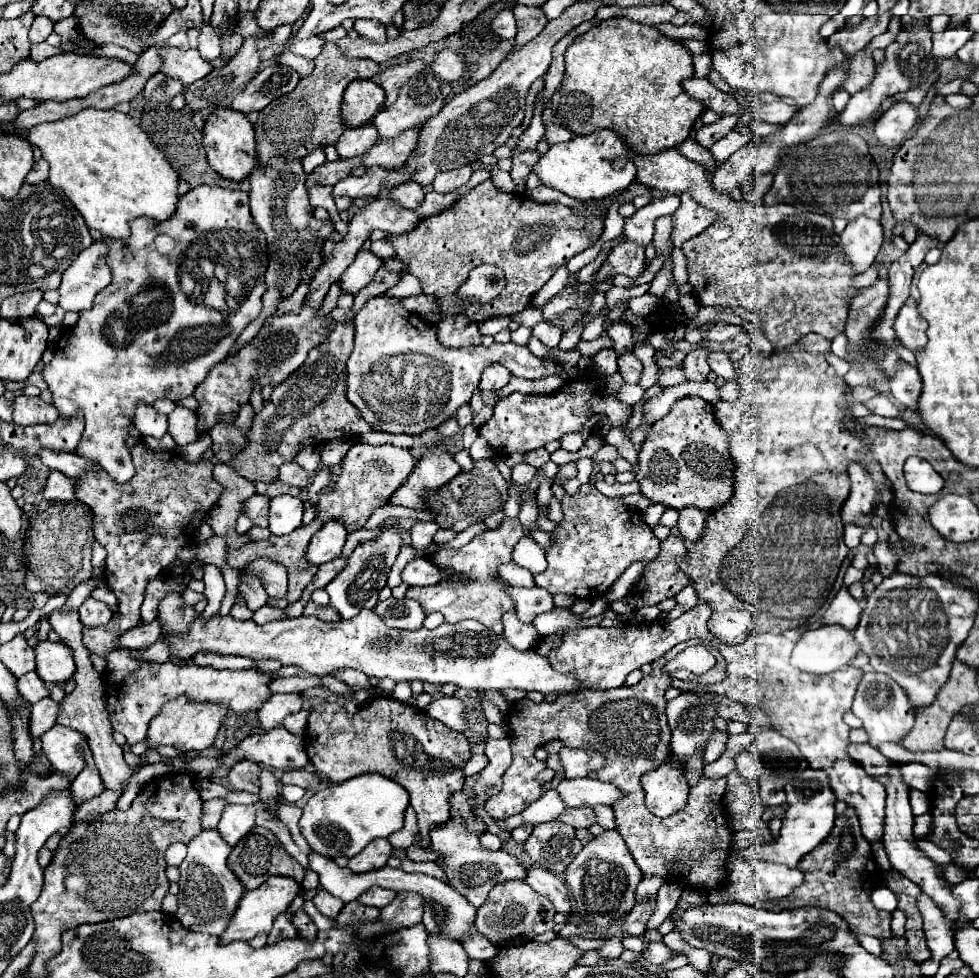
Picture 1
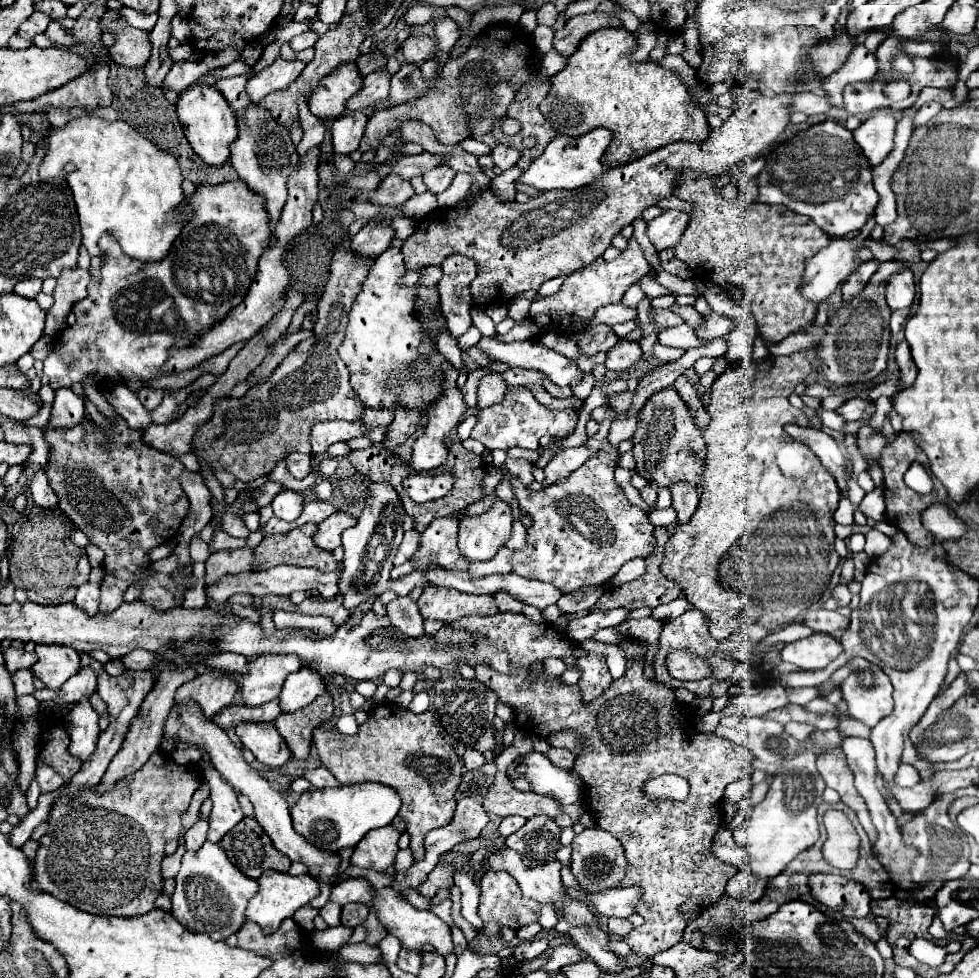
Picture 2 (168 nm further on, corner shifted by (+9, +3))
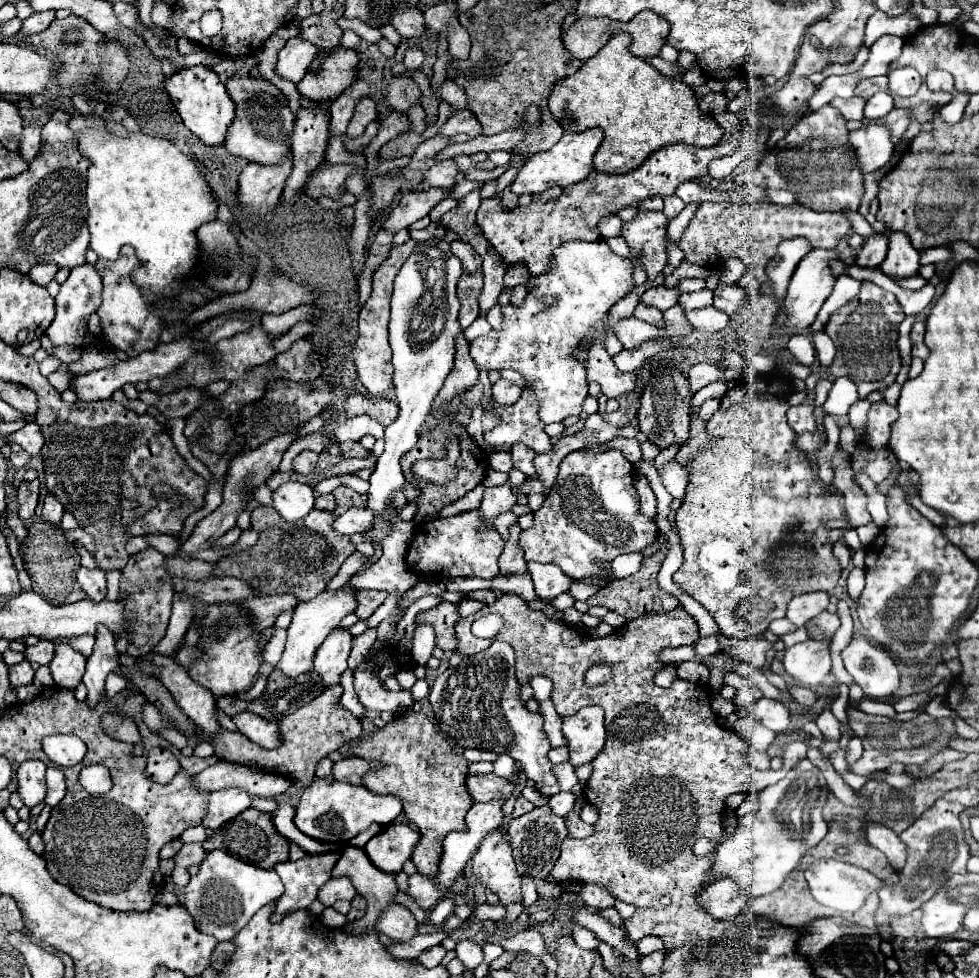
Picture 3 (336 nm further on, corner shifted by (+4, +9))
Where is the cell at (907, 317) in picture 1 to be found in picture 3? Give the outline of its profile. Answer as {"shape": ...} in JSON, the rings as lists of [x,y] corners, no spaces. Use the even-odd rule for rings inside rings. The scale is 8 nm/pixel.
{"shape":[[[892,232],[888,242],[888,256],[880,264],[880,270],[892,280],[906,280],[916,276],[920,262],[918,252],[910,244],[910,238],[904,232]]]}

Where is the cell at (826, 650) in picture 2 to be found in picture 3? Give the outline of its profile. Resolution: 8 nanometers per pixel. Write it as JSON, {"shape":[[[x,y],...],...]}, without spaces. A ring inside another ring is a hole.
{"shape":[[[804,640],[784,652],[784,668],[798,684],[818,686],[830,674],[830,644],[822,640]]]}

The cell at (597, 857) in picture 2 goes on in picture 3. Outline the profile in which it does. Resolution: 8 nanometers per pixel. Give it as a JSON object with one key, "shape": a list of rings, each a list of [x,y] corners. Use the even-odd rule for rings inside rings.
{"shape":[[[570,812],[570,816],[566,818],[566,828],[572,838],[586,838],[586,836],[592,836],[594,832],[594,826],[584,824],[576,812]]]}

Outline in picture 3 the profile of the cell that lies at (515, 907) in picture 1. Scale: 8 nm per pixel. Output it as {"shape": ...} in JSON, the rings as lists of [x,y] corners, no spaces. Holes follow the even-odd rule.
{"shape":[[[498,830],[488,834],[480,844],[472,858],[472,870],[478,882],[486,884],[486,888],[500,898],[502,906],[524,904],[522,880],[516,872],[512,850],[502,842],[502,834]]]}

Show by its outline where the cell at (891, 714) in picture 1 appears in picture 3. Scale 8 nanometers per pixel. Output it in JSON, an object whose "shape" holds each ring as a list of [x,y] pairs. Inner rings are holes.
{"shape":[[[854,634],[850,644],[842,650],[842,660],[848,674],[866,696],[892,702],[900,688],[900,672],[884,648],[878,648],[870,644],[868,638]]]}

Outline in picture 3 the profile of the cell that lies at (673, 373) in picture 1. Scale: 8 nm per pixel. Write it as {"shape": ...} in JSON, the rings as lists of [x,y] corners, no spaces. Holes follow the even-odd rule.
{"shape":[[[638,212],[636,220],[622,226],[622,238],[628,246],[642,250],[642,262],[648,274],[648,282],[654,282],[656,276],[666,266],[666,226],[668,218],[664,212]]]}

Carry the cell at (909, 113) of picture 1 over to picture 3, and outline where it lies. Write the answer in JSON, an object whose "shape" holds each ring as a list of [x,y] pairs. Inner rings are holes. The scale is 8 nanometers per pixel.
{"shape":[[[868,124],[850,132],[850,146],[858,156],[860,170],[874,172],[888,164],[894,144],[890,142],[890,130],[880,124]]]}

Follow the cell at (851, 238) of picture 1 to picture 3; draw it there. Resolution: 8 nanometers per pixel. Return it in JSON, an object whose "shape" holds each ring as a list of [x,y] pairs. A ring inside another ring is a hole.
{"shape":[[[812,250],[812,252],[808,252],[808,256],[804,256],[804,260],[800,260],[796,272],[792,274],[788,294],[786,294],[788,320],[786,320],[786,326],[780,328],[780,330],[792,328],[792,330],[802,332],[816,320],[818,310],[822,308],[824,300],[830,296],[832,286],[836,282],[836,276],[832,274],[832,268],[830,268],[830,264],[836,262],[836,260],[840,260],[836,250]]]}

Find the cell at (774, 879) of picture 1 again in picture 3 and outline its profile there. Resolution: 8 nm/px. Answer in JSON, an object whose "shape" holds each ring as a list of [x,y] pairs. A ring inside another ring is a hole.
{"shape":[[[722,878],[710,884],[710,888],[706,886],[700,894],[700,904],[708,910],[712,918],[718,920],[724,920],[726,916],[736,916],[748,902],[750,900],[742,892],[738,892],[732,878]]]}

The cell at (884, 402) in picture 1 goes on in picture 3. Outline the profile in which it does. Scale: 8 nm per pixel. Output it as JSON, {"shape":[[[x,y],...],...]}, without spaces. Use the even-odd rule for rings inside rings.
{"shape":[[[846,376],[844,378],[836,378],[830,392],[828,392],[828,398],[824,402],[824,410],[832,416],[846,416],[850,406],[858,402],[858,394],[856,394],[856,384],[852,380],[848,380]]]}

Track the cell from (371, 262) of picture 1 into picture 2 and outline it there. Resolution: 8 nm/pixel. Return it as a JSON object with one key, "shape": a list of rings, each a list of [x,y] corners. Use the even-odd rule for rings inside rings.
{"shape":[[[367,222],[353,238],[351,238],[351,248],[357,250],[363,256],[377,258],[381,256],[389,246],[395,236],[395,230],[391,224],[381,224],[381,222]]]}

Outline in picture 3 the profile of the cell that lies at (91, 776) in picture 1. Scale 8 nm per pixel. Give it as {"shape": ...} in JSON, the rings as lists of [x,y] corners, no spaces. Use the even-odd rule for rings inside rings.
{"shape":[[[100,626],[98,634],[96,634],[96,646],[94,646],[94,654],[88,658],[86,664],[86,672],[84,672],[84,686],[88,690],[86,702],[90,704],[90,708],[96,708],[98,702],[104,696],[104,680],[110,672],[118,672],[120,664],[118,664],[118,652],[114,648],[114,636],[108,628]]]}

